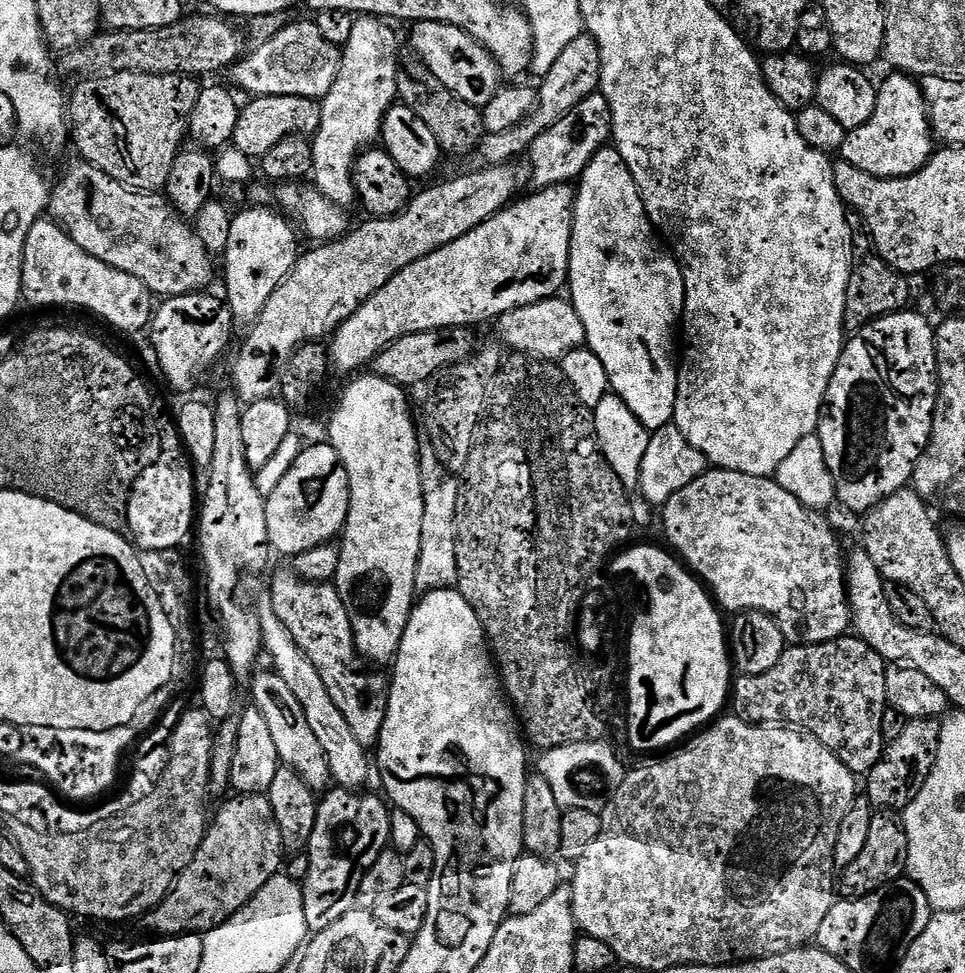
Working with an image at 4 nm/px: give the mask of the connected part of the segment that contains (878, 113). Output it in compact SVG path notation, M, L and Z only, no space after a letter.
M892 75L896 76L888 76L884 81L879 81L876 94L876 109L870 118L870 122L851 129L845 135L838 153L839 159L850 162L850 166L858 166L858 170L883 180L897 180L922 170L927 166L928 159L934 151L934 133L930 127L928 105L924 103L924 93L921 85L911 75Z

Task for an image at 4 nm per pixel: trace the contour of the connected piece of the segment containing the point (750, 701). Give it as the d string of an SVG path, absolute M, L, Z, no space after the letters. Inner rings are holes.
M845 634L841 636L840 639L831 640L825 644L797 644L795 646L788 646L785 647L782 658L778 658L778 663L776 663L771 670L766 670L766 674L758 674L757 676L737 675L735 677L734 683L730 688L730 708L735 715L739 716L741 720L744 720L748 724L763 724L765 726L780 726L785 724L795 726L797 729L805 732L811 732L812 735L817 736L851 772L867 774L871 772L873 766L880 761L880 757L883 756L886 747L886 741L882 734L884 710L889 707L889 702L886 698L885 667L885 660L883 660L871 646L855 634Z

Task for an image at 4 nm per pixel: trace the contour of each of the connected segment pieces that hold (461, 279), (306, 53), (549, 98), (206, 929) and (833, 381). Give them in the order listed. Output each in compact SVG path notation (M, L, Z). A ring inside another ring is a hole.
M566 183L542 188L531 194L533 196L525 200L517 199L509 204L470 230L470 234L462 234L462 238L434 250L426 258L394 274L394 278L390 278L382 290L375 292L349 320L342 322L331 337L330 360L335 371L337 368L340 372L356 374L367 369L385 348L403 336L439 328L472 328L487 320L495 321L515 308L555 297L559 293L556 291L563 289L568 282L576 193L573 185Z
M311 19L296 20L276 32L265 44L231 65L231 83L237 89L249 92L249 97L297 96L320 102L334 86L340 69L341 49L322 36L322 30Z
M582 34L578 38L574 38L574 42L570 42L570 46L566 46L566 50L562 50L562 54L558 54L558 62L554 62L554 66L550 66L550 74L546 74L539 81L538 99L531 114L522 122L510 126L510 130L489 132L481 140L478 149L478 156L484 159L481 161L485 165L495 166L508 164L515 156L523 157L543 132L550 130L550 126L554 126L554 122L558 122L566 114L570 114L570 110L574 110L574 106L578 106L578 102L591 96L599 89L599 86L600 51L593 36Z
M267 795L233 797L209 823L198 854L182 870L168 897L147 913L146 921L156 931L153 933L161 937L207 934L242 910L281 871L286 849Z
M913 310L892 312L888 316L881 316L879 320L870 320L859 329L856 337L849 339L844 345L844 353L840 355L838 366L830 378L830 386L824 395L824 405L820 411L820 427L818 435L822 442L822 448L826 454L826 466L830 466L830 472L836 483L836 498L842 505L845 504L852 512L867 513L899 488L909 487L916 464L922 458L922 454L928 448L928 439L932 433L932 415L936 412L936 398L940 394L940 381L936 375L936 334L933 325L928 325L924 316L919 316Z

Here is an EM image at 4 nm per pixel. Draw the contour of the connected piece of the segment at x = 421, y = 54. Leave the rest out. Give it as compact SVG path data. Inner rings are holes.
M433 20L419 21L413 28L416 28L412 32L412 44L416 47L415 55L423 60L425 66L434 74L434 78L438 78L438 82L442 82L442 86L449 88L458 99L483 106L490 102L490 98L494 98L496 92L500 91L502 73L496 57L483 44L475 40L469 32L453 24L443 24Z

